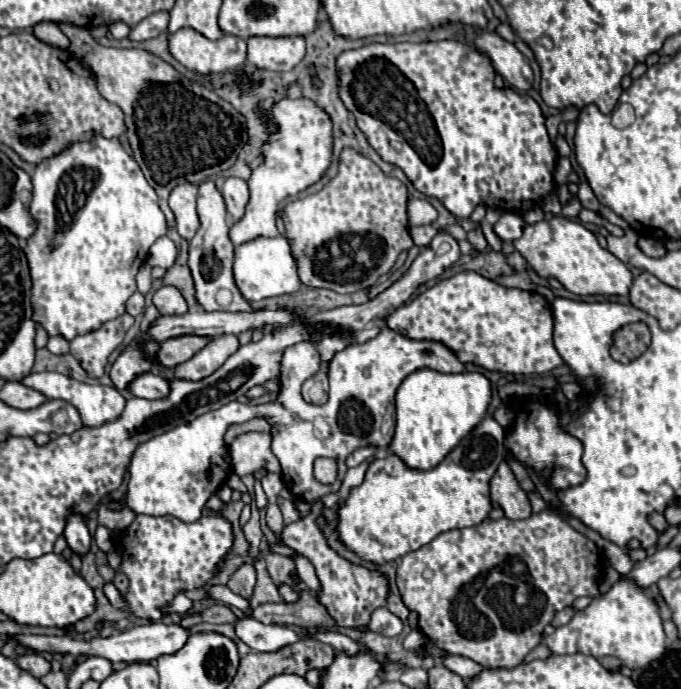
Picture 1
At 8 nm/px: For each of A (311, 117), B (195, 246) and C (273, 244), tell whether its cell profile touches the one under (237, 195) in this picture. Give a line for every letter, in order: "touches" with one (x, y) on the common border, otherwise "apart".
A: touches (246, 203)
B: touches (224, 203)
C: apart

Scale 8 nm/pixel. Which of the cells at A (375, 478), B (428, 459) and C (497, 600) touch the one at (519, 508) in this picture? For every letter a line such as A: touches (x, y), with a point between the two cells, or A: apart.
A: touches (490, 479)
B: apart
C: touches (516, 519)

